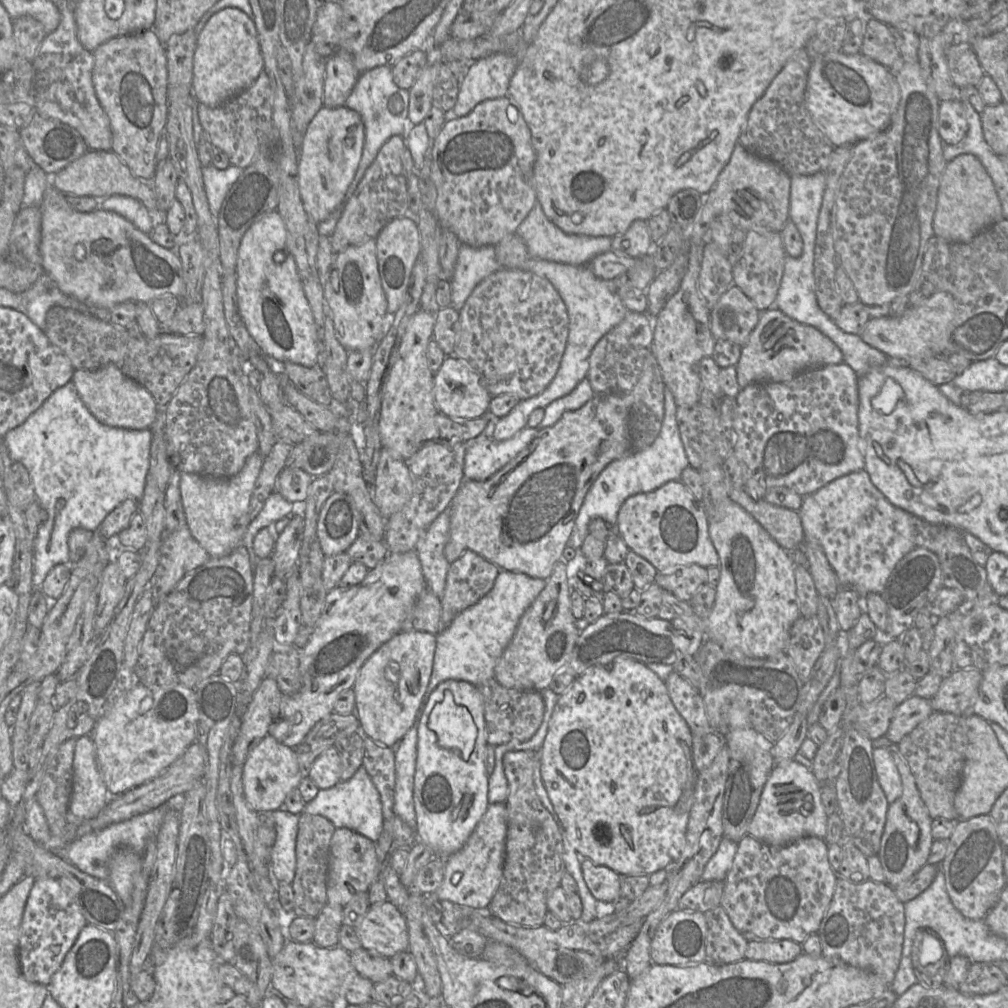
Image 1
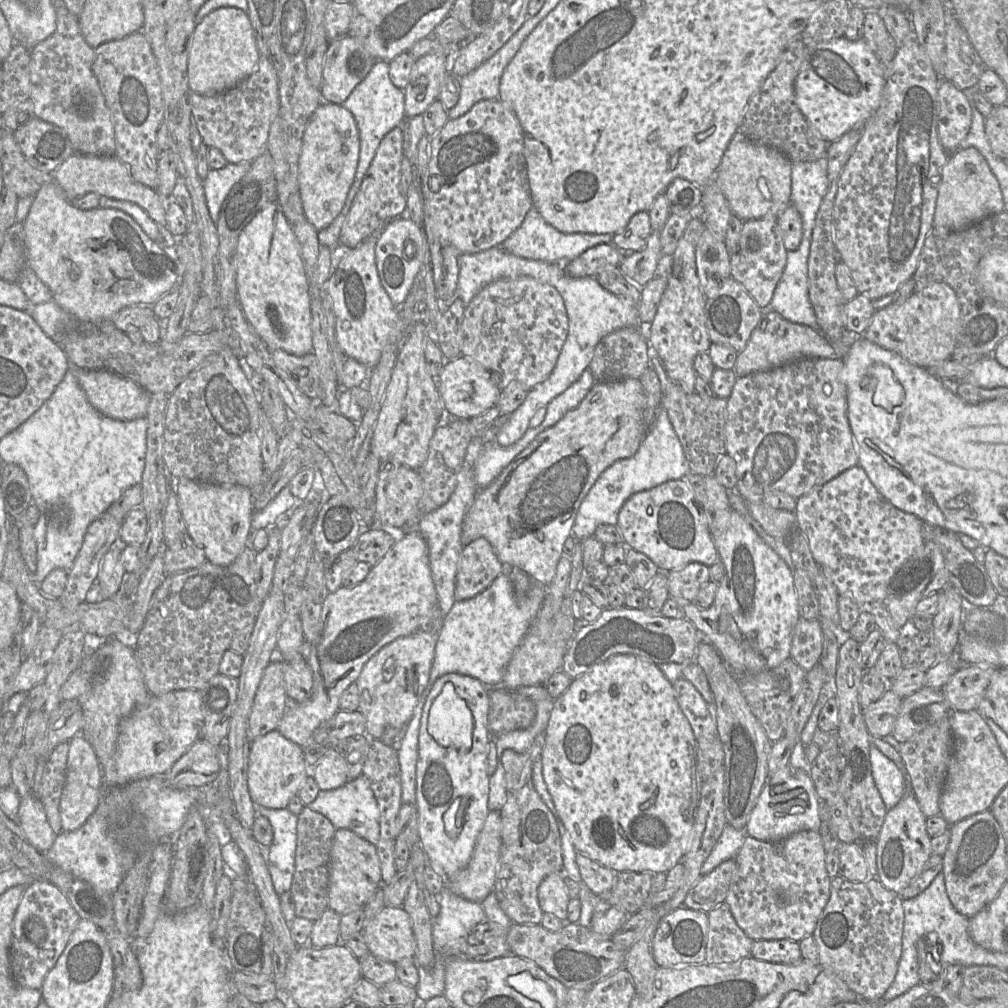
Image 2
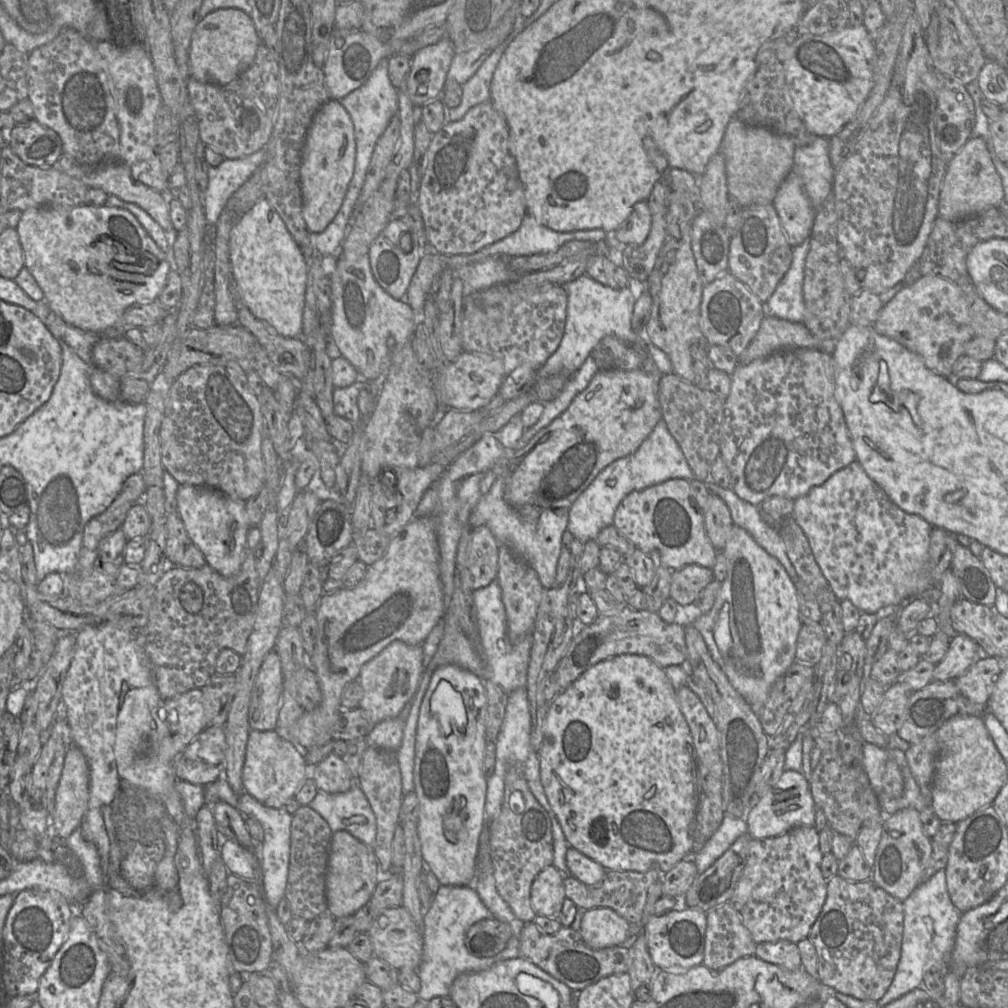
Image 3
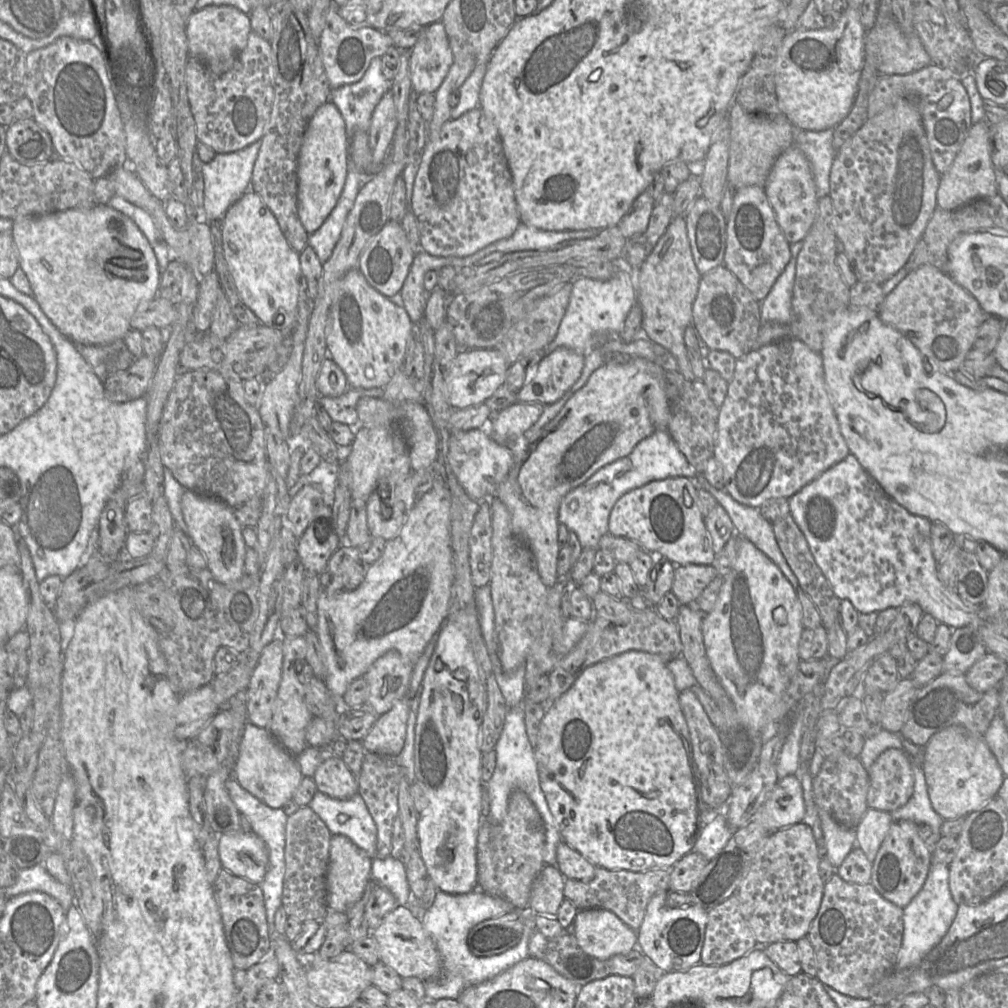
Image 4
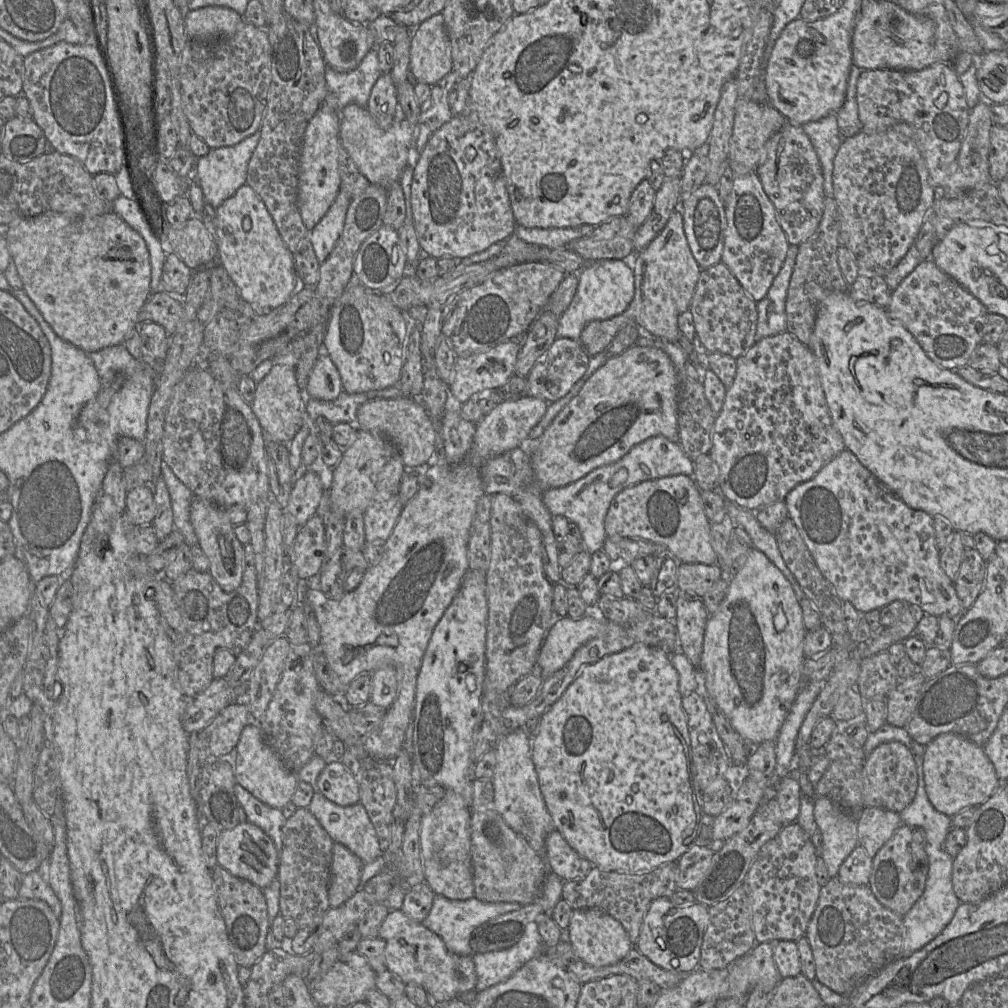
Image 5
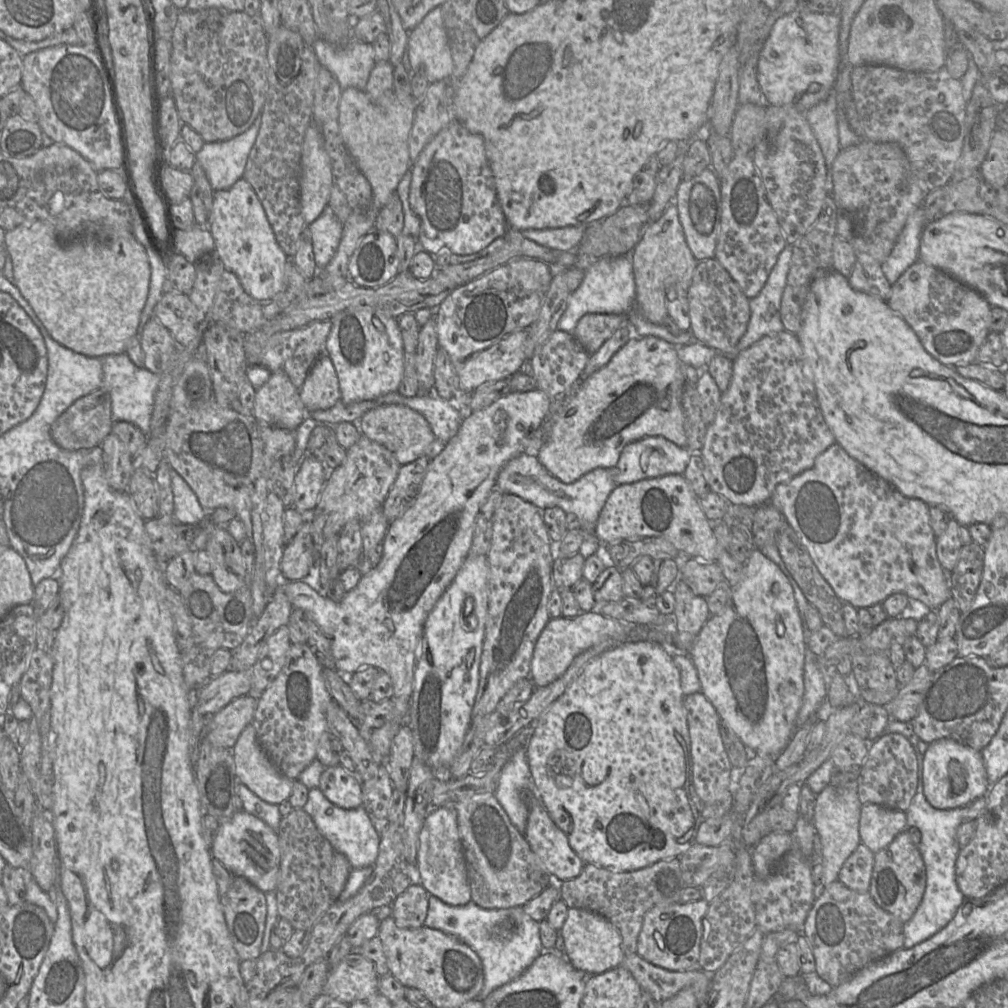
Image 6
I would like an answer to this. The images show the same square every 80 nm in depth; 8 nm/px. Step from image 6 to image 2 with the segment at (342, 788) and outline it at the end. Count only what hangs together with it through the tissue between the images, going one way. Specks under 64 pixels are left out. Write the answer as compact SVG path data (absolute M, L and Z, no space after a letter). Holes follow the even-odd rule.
M335 748L329 749L310 769L310 775L320 790L336 789L344 785L349 779L345 758Z

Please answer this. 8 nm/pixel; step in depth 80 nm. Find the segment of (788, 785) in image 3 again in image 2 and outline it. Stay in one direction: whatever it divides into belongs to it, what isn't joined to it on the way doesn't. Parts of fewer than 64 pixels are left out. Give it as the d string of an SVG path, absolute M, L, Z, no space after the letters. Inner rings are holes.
M787 765L770 775L746 826L747 835L761 841L780 841L804 830L820 831L819 800L808 772Z

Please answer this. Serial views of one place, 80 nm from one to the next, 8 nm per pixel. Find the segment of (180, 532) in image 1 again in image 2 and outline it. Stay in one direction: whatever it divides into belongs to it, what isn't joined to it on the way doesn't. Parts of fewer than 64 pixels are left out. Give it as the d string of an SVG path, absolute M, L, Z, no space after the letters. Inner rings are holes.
M189 533L184 536L181 549L164 548L164 572L166 576L197 568L206 561L204 550L194 543Z

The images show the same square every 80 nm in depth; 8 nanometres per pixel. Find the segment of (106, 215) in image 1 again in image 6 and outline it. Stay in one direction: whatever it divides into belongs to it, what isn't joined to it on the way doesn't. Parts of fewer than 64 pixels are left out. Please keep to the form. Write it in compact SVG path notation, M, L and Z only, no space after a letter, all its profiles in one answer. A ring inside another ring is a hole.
M37 220L5 231L4 245L12 259L13 284L56 342L90 357L126 353L129 341L137 334L150 284L147 253L134 236L99 239L82 235L63 241L51 222Z

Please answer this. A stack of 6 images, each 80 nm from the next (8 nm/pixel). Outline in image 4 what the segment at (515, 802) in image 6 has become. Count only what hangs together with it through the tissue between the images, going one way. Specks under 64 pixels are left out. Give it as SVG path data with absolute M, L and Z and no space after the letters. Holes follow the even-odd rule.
M516 706L508 709L502 733L494 749L496 751L495 770L490 780L487 783L484 783L490 799L490 809L488 818L486 819L491 820L493 824L501 823L507 814L508 802L511 794L516 790L525 792L545 821L545 865L557 866L556 852L558 845L562 842L562 836L540 785L535 751L528 738L525 713L522 706Z

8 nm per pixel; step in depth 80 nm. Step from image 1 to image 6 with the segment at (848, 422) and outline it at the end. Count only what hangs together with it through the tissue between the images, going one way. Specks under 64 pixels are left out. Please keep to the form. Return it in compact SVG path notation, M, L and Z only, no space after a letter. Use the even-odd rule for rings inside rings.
M784 330L780 333L763 337L733 359L733 374L730 386L728 390L721 395L719 409L713 422L708 425L704 443L699 453L704 460L704 476L709 484L710 492L714 492L723 497L731 504L731 507L756 508L768 504L777 485L811 468L815 459L834 443L835 438L820 411L814 386L804 372L801 344L796 335Z

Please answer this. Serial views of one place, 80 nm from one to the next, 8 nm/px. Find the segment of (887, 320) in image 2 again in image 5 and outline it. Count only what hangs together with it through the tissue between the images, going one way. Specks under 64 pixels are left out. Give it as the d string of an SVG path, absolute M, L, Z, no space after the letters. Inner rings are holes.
M931 259L921 261L891 293L887 312L892 320L905 326L933 362L951 371L968 366L972 353L982 343L983 329L989 313L976 297L941 271Z

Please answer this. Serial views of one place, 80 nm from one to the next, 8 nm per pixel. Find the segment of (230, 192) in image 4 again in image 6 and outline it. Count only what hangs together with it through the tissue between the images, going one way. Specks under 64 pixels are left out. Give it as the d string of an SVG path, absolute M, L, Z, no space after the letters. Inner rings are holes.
M260 113L245 132L226 141L205 142L201 150L195 153L195 159L202 166L214 192L229 189L243 177L261 120Z

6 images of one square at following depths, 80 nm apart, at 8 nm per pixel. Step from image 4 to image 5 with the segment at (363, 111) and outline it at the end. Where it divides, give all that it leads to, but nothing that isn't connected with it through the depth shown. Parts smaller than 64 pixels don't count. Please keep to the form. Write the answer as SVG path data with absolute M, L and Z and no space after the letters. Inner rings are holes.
M376 48L370 49L352 71L338 72L326 65L327 88L337 100L340 115L341 110L349 104L367 108L371 90L381 74Z

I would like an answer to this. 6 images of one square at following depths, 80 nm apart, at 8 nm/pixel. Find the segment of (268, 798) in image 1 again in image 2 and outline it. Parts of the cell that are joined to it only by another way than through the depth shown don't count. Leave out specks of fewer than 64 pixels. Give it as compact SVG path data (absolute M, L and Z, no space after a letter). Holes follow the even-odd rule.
M277 730L254 739L250 745L247 786L254 805L265 808L287 808L289 800L298 794L299 789L310 775L302 748L282 736Z

